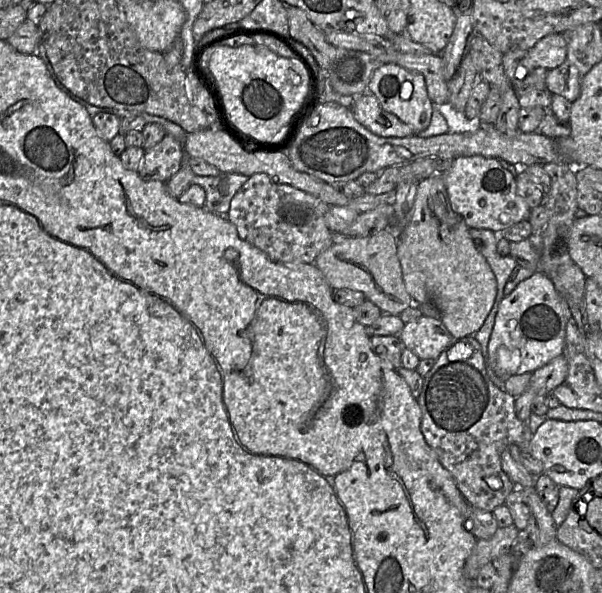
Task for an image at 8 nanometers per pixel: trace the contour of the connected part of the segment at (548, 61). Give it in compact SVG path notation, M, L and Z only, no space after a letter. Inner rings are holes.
M549 34L528 50L528 61L533 68L552 70L560 66L567 57L567 42L563 34Z

